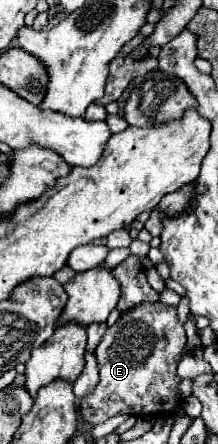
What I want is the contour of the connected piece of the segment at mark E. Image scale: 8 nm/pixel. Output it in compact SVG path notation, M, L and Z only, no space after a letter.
M155 301L137 305L131 311L123 313L115 325L107 327L99 347L95 349L95 357L99 363L99 383L89 395L79 399L79 411L85 421L97 425L119 413L133 413L137 417L165 417L179 411L181 397L177 395L177 385L181 379L177 377L177 363L185 355L185 341L185 329L179 323L177 311L173 307Z

